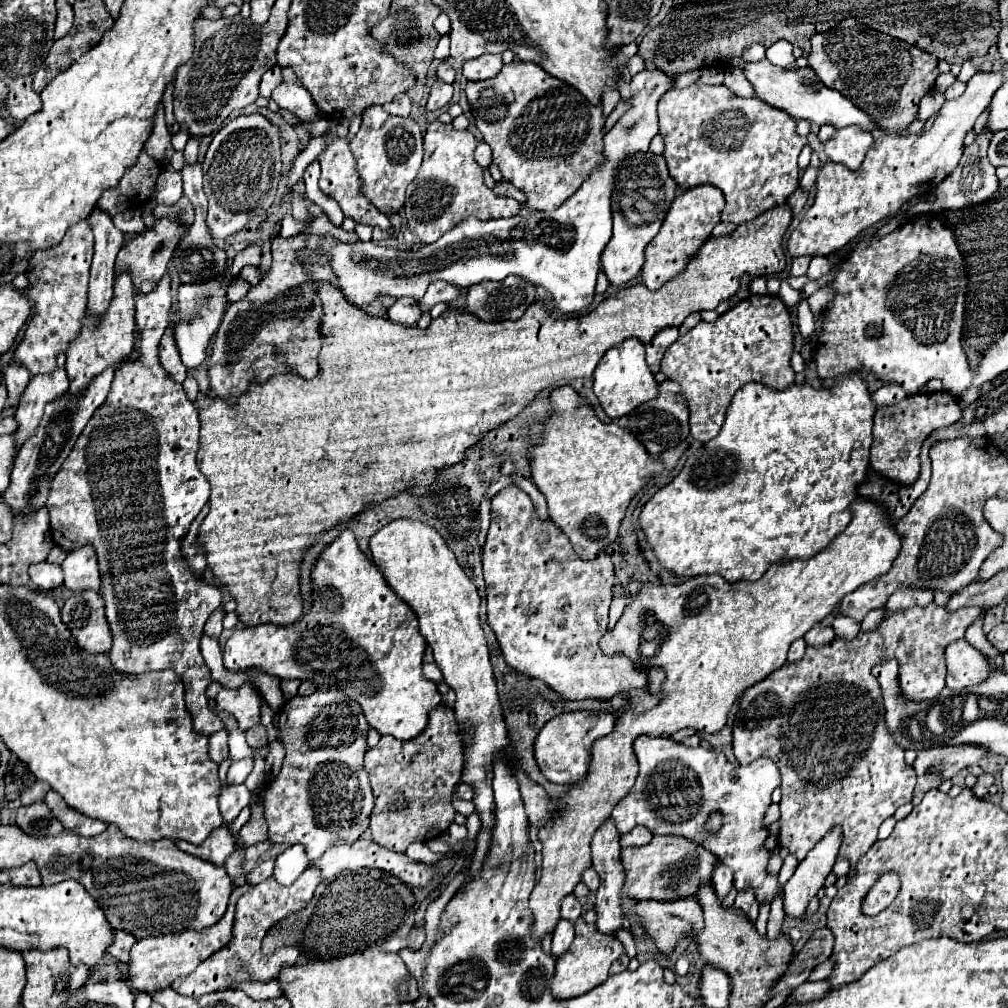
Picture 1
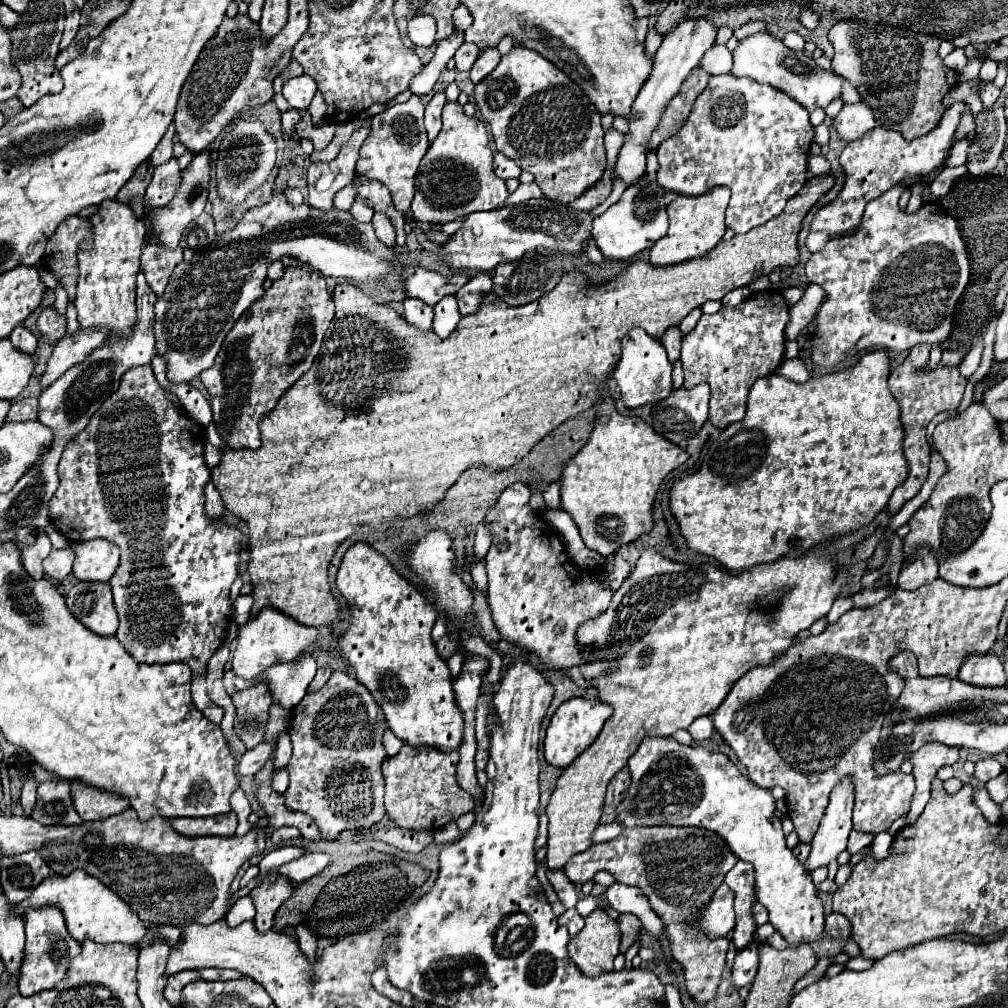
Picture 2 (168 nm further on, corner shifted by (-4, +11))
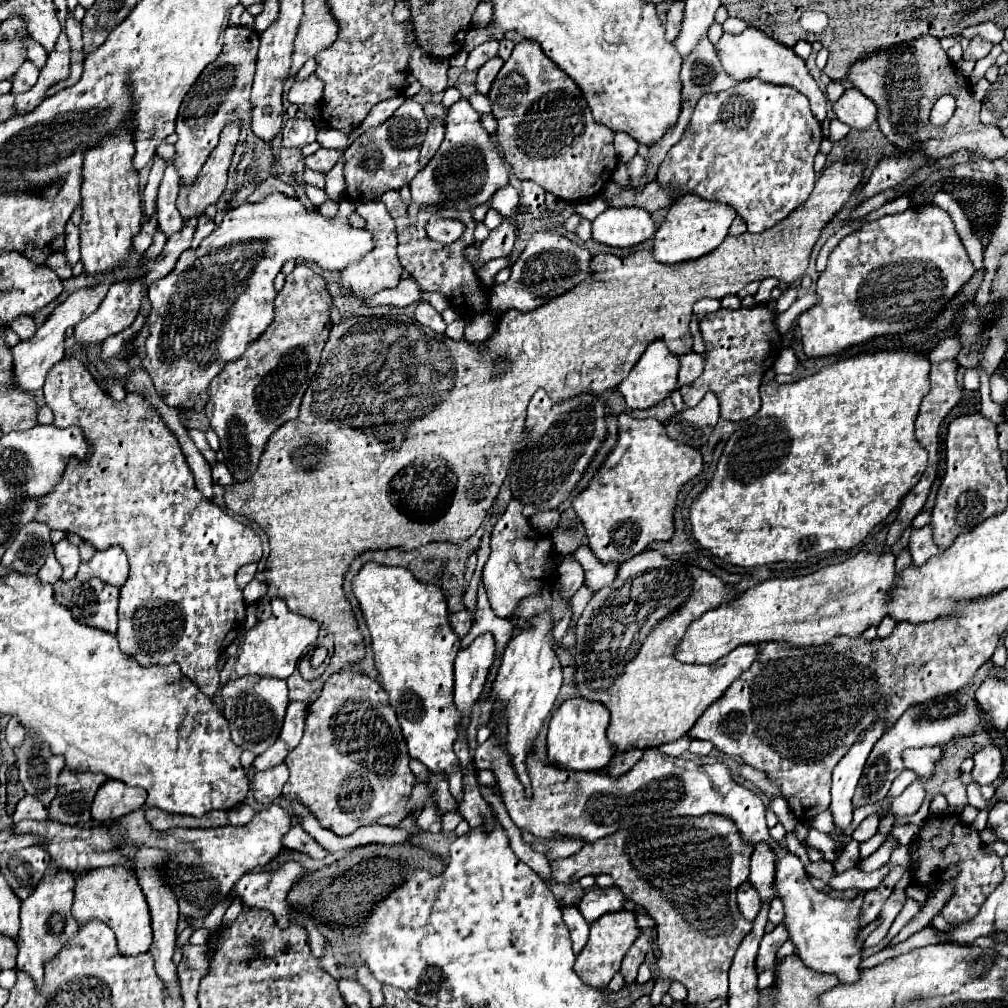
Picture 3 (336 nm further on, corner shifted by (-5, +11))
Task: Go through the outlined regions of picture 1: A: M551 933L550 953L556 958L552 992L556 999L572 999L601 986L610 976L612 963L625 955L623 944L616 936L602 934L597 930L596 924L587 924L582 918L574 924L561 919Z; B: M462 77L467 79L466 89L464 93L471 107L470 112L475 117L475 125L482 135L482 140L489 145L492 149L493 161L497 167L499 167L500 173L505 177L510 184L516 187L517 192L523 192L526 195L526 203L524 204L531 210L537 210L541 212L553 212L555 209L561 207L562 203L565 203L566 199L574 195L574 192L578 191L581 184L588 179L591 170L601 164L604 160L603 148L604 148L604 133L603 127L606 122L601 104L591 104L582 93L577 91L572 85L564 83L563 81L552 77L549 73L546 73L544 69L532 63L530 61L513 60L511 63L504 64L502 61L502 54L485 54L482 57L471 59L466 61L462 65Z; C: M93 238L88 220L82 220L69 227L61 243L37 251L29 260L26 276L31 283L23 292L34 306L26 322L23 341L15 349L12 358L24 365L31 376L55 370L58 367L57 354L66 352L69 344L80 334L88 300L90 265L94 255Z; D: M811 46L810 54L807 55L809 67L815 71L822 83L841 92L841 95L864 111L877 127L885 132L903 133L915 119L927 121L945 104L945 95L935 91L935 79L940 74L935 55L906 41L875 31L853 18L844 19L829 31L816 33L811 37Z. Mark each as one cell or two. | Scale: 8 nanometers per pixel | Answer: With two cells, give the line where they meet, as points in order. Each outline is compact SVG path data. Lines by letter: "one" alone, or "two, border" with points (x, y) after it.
A: two, border (574, 924), (574, 937), (572, 941), (556, 958)
B: two, border (504, 64), (491, 78), (468, 82)
C: one
D: two, border (934, 90), (931, 90), (918, 103), (916, 110), (917, 118)

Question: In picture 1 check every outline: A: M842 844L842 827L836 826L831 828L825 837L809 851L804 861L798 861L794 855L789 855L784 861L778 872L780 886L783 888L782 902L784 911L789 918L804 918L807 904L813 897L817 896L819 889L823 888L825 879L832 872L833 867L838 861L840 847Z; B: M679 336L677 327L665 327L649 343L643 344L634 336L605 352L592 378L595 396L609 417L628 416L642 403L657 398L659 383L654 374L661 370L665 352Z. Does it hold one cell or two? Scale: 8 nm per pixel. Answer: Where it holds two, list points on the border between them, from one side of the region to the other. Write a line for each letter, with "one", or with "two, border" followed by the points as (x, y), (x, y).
A: two, border (800, 861), (792, 874), (782, 886)
B: two, border (644, 344), (645, 359), (653, 374)

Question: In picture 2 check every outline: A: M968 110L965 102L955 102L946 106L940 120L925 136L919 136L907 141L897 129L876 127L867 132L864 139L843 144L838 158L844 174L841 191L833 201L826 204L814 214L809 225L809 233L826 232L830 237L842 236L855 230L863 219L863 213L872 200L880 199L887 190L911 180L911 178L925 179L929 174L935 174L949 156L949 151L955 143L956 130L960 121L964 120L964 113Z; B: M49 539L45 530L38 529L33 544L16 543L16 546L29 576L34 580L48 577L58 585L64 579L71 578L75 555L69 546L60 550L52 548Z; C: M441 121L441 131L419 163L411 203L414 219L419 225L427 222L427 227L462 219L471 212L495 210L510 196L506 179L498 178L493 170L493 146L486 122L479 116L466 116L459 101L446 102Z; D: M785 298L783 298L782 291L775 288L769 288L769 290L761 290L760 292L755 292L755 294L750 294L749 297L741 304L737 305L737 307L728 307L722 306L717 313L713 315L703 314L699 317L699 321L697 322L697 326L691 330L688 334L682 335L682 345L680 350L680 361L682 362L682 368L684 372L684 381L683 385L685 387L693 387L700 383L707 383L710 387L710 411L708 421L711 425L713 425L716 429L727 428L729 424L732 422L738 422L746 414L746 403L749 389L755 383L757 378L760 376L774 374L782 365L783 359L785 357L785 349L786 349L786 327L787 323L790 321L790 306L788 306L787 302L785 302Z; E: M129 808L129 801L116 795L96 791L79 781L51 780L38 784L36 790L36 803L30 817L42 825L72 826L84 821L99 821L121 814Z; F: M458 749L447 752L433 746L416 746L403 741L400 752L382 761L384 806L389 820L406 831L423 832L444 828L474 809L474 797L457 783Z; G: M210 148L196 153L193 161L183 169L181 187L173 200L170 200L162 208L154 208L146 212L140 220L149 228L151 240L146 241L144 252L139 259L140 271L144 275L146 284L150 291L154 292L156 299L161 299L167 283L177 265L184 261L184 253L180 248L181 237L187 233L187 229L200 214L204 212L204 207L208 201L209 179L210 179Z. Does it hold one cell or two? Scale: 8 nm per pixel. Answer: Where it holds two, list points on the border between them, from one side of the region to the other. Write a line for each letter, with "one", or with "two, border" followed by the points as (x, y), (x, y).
A: one
B: two, border (52, 548), (41, 562), (46, 576)
C: one
D: one
E: two, border (71, 782), (69, 784), (69, 799), (74, 810), (83, 821)
F: one
G: two, border (151, 240), (159, 246), (179, 247)

